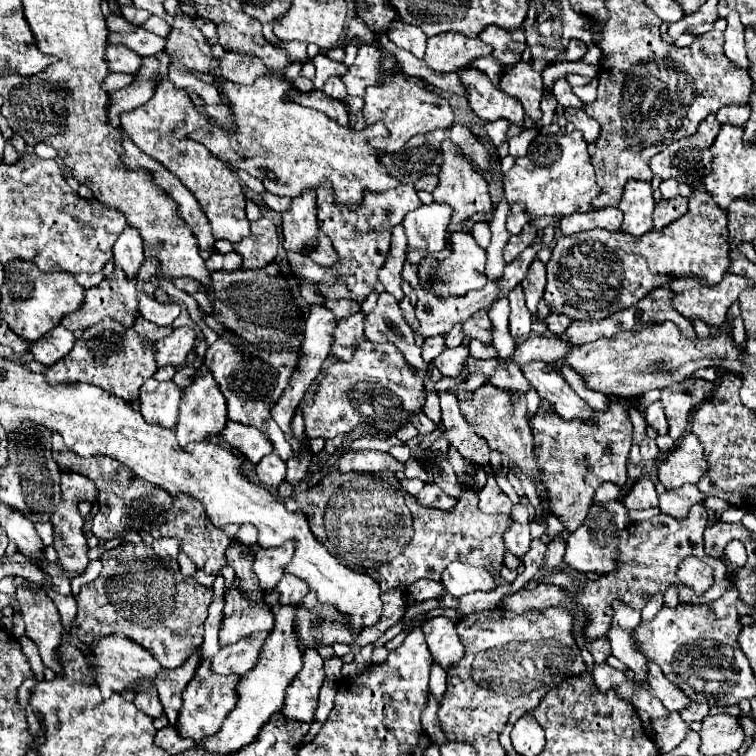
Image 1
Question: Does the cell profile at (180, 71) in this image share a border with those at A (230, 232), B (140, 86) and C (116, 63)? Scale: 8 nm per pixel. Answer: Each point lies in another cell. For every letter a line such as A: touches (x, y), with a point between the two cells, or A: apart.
A: touches (174, 85)
B: touches (169, 63)
C: apart

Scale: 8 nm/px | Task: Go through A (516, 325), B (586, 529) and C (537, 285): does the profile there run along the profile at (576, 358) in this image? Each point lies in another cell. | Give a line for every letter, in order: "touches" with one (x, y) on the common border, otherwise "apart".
A: apart
B: apart
C: apart

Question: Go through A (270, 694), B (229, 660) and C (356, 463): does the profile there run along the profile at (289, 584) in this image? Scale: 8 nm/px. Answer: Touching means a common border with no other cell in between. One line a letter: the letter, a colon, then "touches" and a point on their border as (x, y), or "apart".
A: touches (279, 599)
B: apart
C: apart

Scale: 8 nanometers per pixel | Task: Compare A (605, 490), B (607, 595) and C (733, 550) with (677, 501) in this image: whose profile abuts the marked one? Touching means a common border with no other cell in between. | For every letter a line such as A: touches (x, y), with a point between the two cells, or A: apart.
A: apart
B: touches (685, 516)
C: apart

